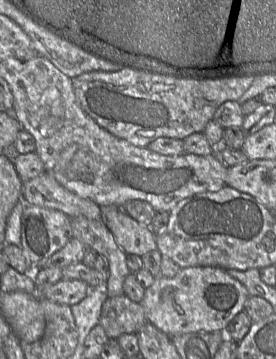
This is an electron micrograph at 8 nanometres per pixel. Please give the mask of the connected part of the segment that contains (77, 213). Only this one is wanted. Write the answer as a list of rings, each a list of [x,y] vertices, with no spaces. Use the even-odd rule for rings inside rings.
[[[45,172],[22,184],[22,201],[26,205],[61,211],[71,219],[101,220],[99,205],[70,192]]]

